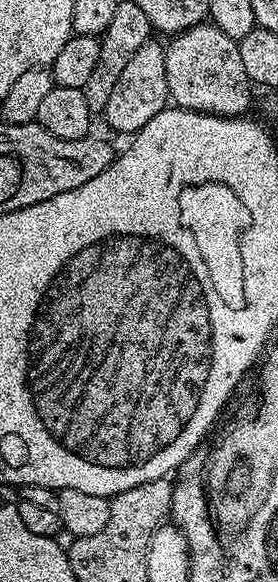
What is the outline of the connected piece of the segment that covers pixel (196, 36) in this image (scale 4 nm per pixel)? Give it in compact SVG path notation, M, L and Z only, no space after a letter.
M209 22L200 23L179 32L171 40L174 41L165 45L164 70L168 74L170 100L177 107L187 108L193 112L207 112L213 116L245 116L251 111L249 108L252 85L244 70L237 40L228 38L228 34L224 34L224 30L220 30Z

